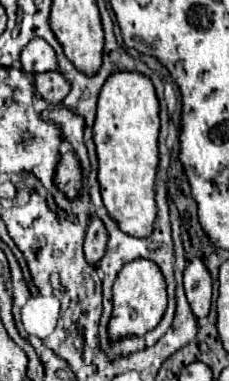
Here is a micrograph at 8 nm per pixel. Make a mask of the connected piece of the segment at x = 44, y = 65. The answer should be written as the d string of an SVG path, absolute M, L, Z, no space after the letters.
M32 39L24 49L22 49L22 71L26 73L46 73L46 71L56 71L56 55L52 47L44 39Z

